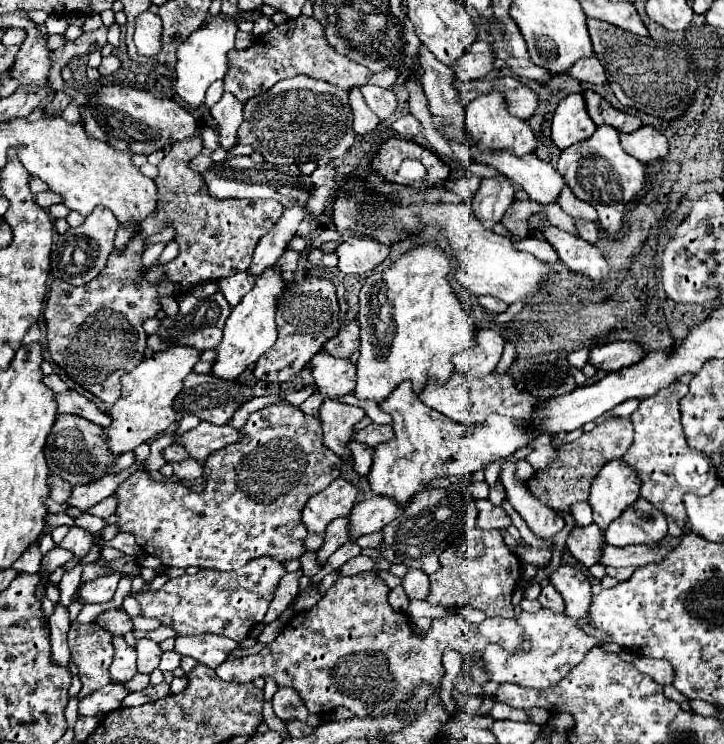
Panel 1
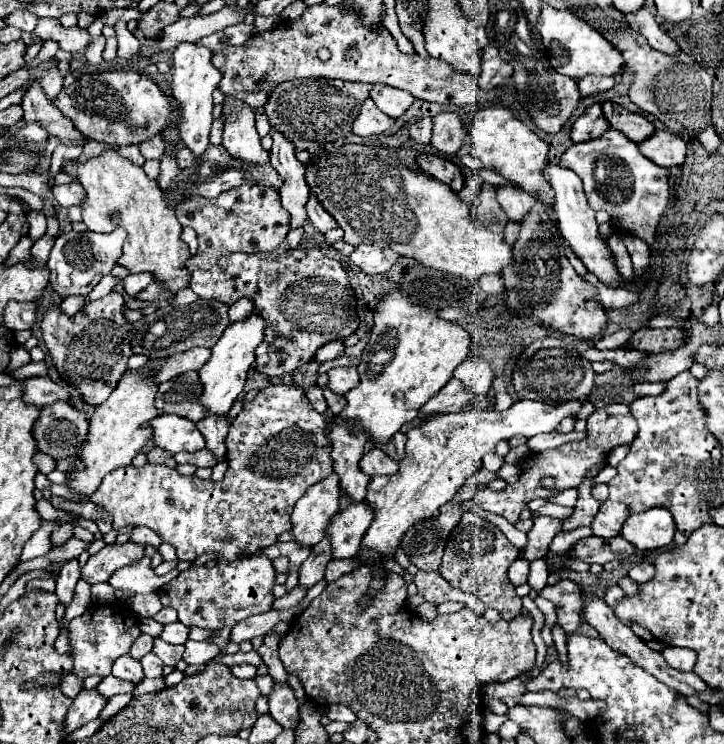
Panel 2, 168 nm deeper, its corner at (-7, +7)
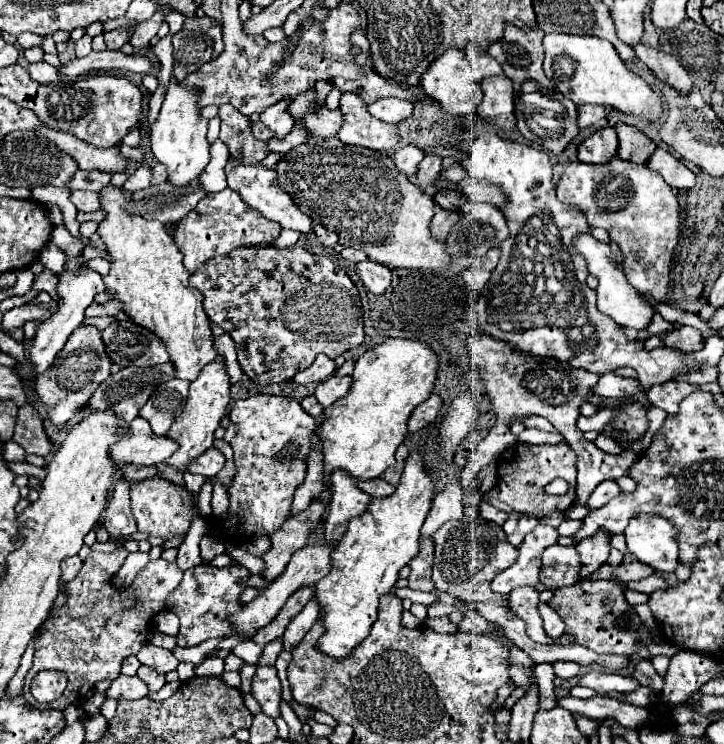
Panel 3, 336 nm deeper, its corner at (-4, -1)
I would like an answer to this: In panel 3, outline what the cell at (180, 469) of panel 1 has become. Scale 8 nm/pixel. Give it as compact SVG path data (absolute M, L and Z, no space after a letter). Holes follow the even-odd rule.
M210 448L210 450L206 450L206 454L200 454L194 462L190 462L190 470L188 472L212 478L214 474L218 474L222 470L224 462L226 460L224 460L222 452L216 450L216 448Z

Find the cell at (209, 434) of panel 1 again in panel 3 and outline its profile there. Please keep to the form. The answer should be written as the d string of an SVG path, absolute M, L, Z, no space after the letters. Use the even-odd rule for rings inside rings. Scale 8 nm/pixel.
M136 418L130 424L120 422L118 434L120 440L110 448L110 454L118 464L156 466L170 458L174 450L178 450L176 442L170 442L170 438L166 436L154 434L144 418Z

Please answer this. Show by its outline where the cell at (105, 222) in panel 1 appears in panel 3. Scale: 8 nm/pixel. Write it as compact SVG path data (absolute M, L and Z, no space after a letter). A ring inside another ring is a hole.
M82 256L70 258L70 260L66 260L64 272L58 274L58 286L56 286L56 292L58 292L58 302L56 302L58 304L58 312L48 322L42 322L38 326L38 332L36 332L36 336L32 340L32 348L30 348L30 358L36 364L36 374L44 372L54 362L56 354L66 344L68 336L74 332L76 326L82 324L84 310L94 302L94 296L104 290L102 276L96 270L88 268L86 262L88 260L84 260Z

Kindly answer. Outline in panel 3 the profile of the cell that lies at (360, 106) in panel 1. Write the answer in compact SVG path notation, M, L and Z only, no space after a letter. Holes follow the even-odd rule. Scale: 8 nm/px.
M344 92L340 98L340 110L344 114L342 130L338 138L350 146L364 146L372 150L394 150L398 144L398 126L386 124L368 114L368 104L352 92Z

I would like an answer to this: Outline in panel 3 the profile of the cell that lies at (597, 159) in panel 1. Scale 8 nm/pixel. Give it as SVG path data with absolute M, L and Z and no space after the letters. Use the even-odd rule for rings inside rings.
M620 156L598 166L576 160L566 166L556 184L556 194L560 202L580 206L590 228L604 228L610 240L624 252L638 254L624 256L624 274L640 294L650 292L658 302L668 300L670 258L680 236L680 206L674 190L666 186L660 174L654 174L646 164L636 164Z

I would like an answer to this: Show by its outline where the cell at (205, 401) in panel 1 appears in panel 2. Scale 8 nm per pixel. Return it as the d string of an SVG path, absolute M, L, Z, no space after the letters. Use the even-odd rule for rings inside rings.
M185 372L169 382L163 382L157 388L155 408L165 414L175 414L187 418L191 422L199 422L205 418L203 406L197 402L197 394L201 392L201 382L197 372Z

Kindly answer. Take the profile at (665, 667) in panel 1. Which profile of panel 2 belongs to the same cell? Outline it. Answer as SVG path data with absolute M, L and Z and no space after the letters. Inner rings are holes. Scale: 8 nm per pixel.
M667 646L661 654L663 654L665 662L667 662L671 668L675 668L675 670L683 670L683 672L693 670L693 666L695 666L695 662L697 662L697 654L695 654L695 650L689 650L689 648Z

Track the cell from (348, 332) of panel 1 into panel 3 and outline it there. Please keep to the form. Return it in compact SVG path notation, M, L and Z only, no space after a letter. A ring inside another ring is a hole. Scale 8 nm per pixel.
M318 354L318 358L312 362L312 366L308 366L306 370L302 370L294 376L294 382L298 382L298 384L322 382L328 376L332 376L334 370L336 370L336 362L332 358L326 358L324 354Z

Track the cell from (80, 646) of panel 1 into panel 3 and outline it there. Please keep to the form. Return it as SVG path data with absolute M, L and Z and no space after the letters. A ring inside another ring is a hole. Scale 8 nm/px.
M123 548L110 553L91 551L78 576L66 584L70 600L56 612L56 618L46 622L46 630L36 642L34 666L30 668L24 682L24 698L30 706L38 710L64 710L76 698L84 698L96 682L118 678L124 658L138 654L138 650L146 644L150 622L164 608L166 596L180 584L182 570L176 566L176 562L166 562L160 558L156 562L148 562L132 588L116 590L112 588L112 577L129 555ZM42 670L58 670L68 676L68 686L56 702L40 704L30 692L32 678Z

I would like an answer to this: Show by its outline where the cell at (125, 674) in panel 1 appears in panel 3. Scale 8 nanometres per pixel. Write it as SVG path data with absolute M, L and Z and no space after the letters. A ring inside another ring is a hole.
M120 674L116 680L112 680L110 688L106 690L106 696L112 700L138 700L148 694L148 686L138 676L124 676Z

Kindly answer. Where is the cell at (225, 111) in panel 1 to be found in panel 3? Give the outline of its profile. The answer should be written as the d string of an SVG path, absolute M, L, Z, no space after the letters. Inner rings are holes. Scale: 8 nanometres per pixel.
M228 158L228 164L224 170L228 178L228 188L238 192L242 200L248 206L256 208L262 216L278 222L282 228L292 228L298 232L312 232L312 220L306 214L302 214L298 206L294 204L294 200L286 194L286 190L282 190L282 186L274 182L278 174L274 174L272 168L266 168L264 164L242 164L242 162L234 162L234 158Z

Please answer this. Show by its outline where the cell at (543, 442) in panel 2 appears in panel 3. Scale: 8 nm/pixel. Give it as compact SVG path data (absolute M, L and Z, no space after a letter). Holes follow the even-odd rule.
M600 433L596 440L595 445L606 453L619 455L622 453L622 448L615 443L615 441L603 433Z

